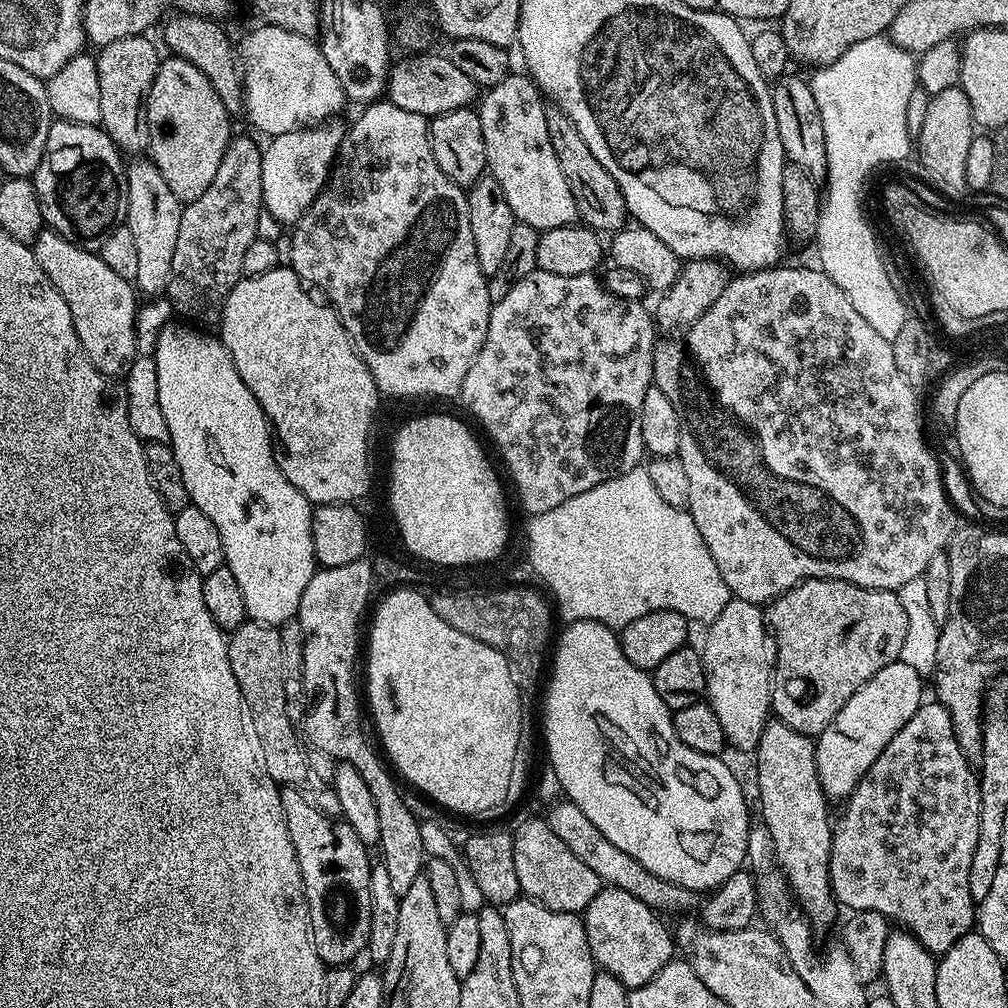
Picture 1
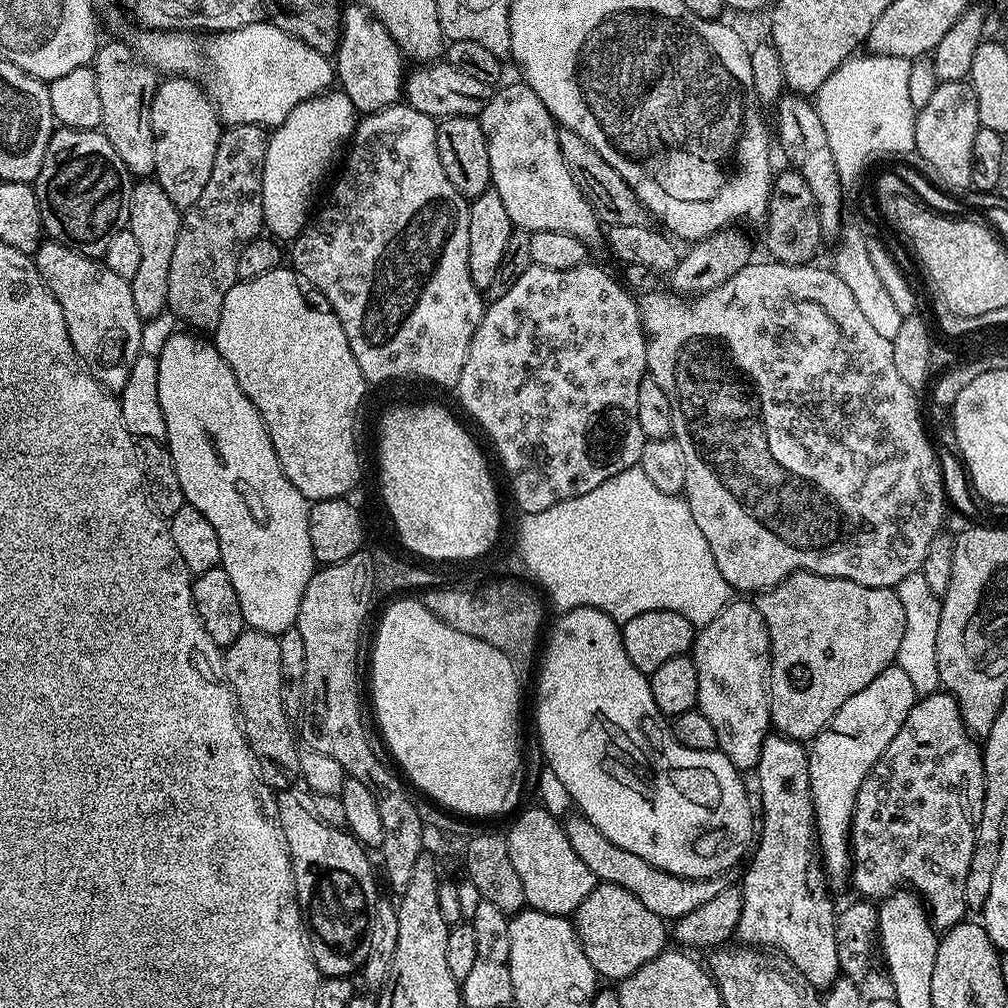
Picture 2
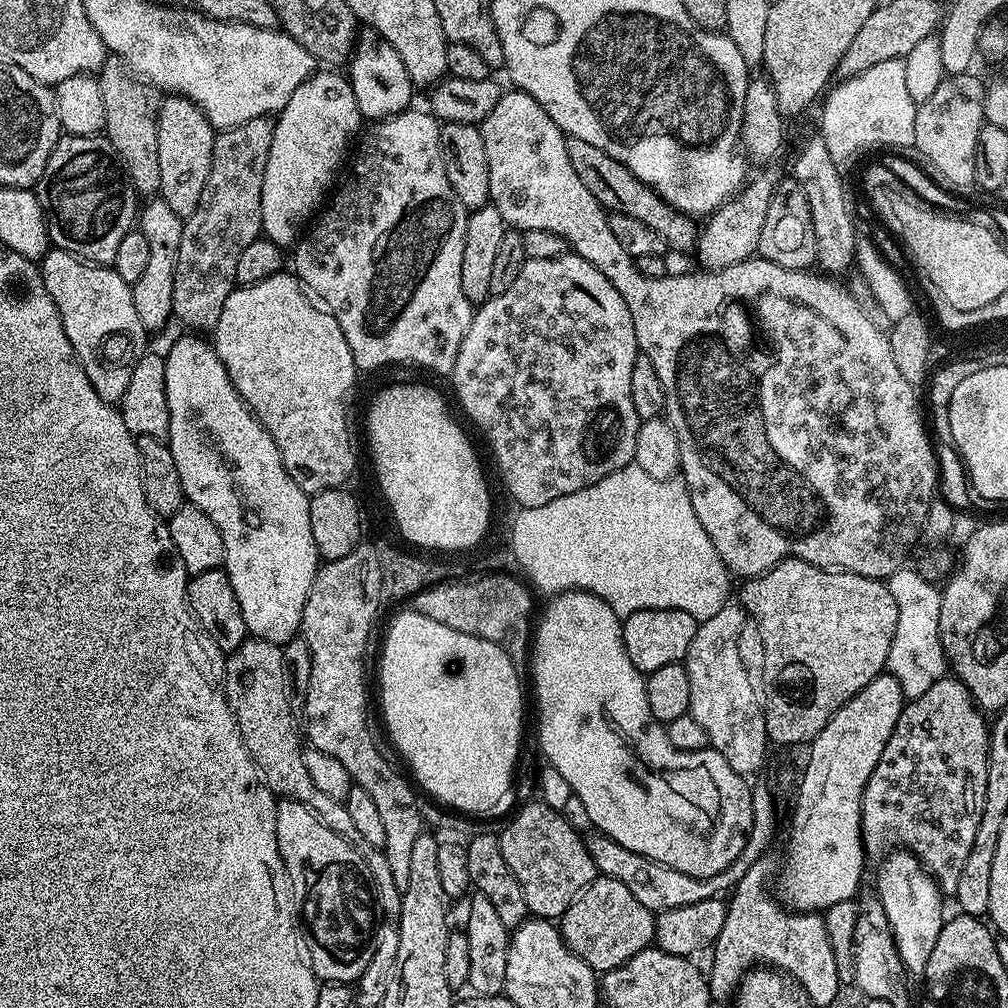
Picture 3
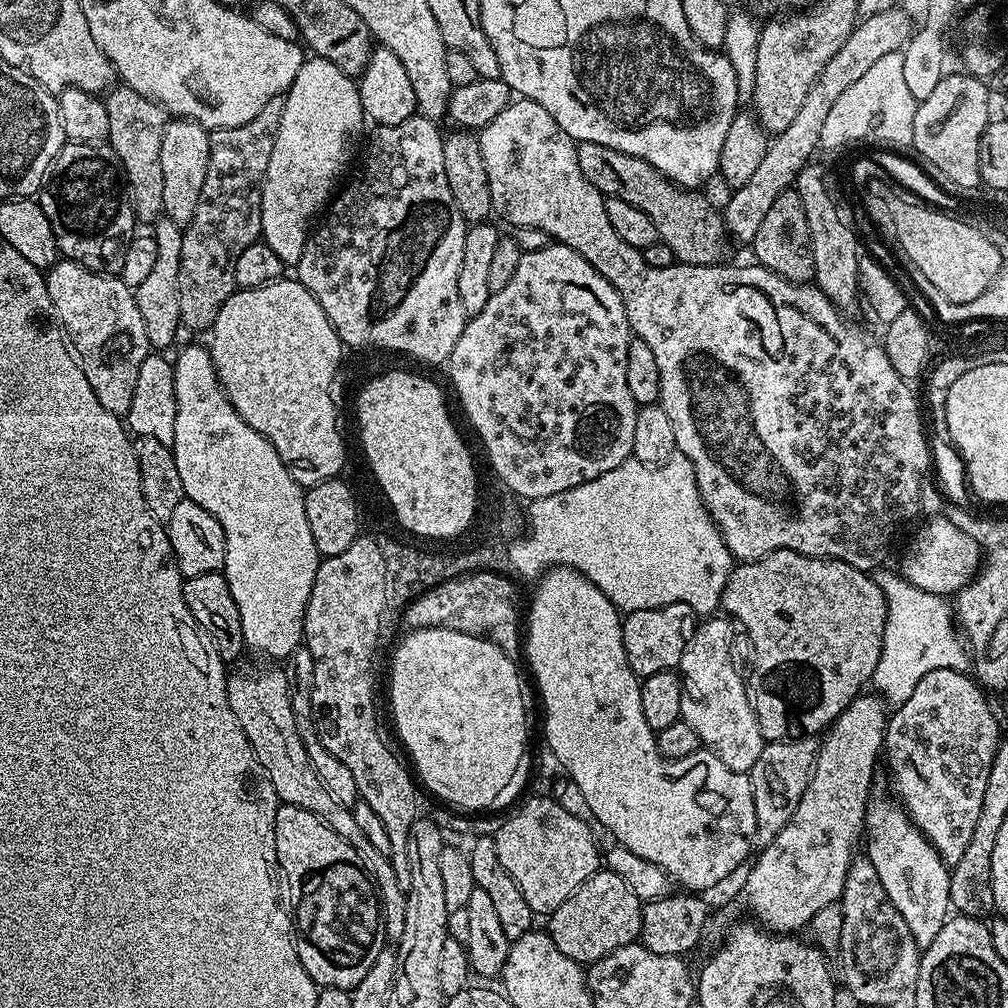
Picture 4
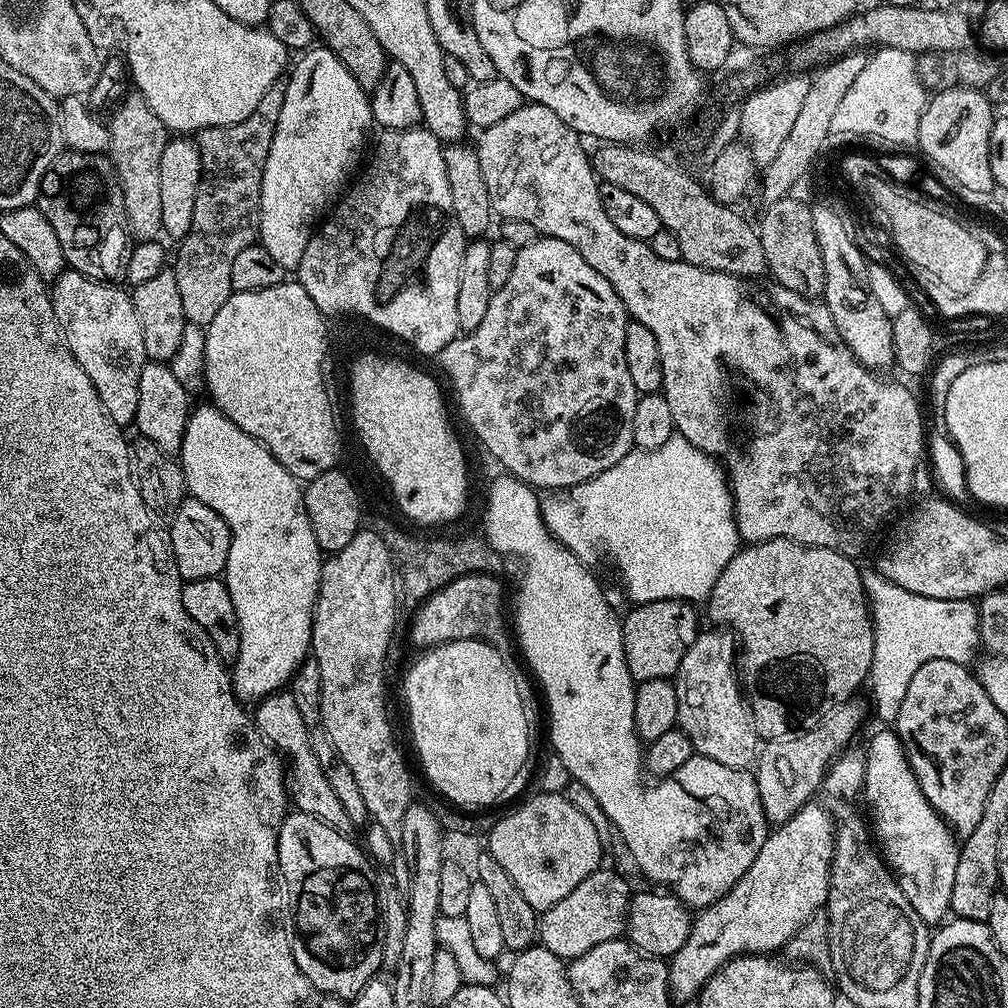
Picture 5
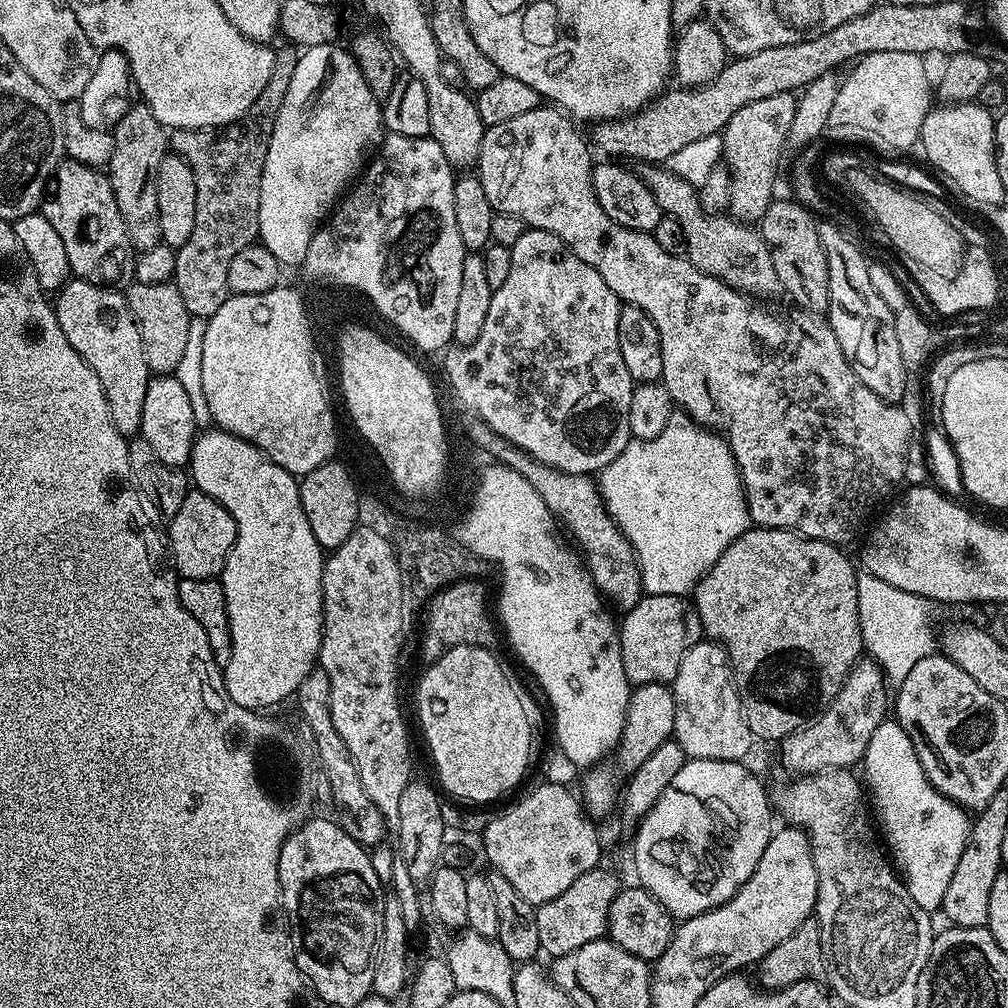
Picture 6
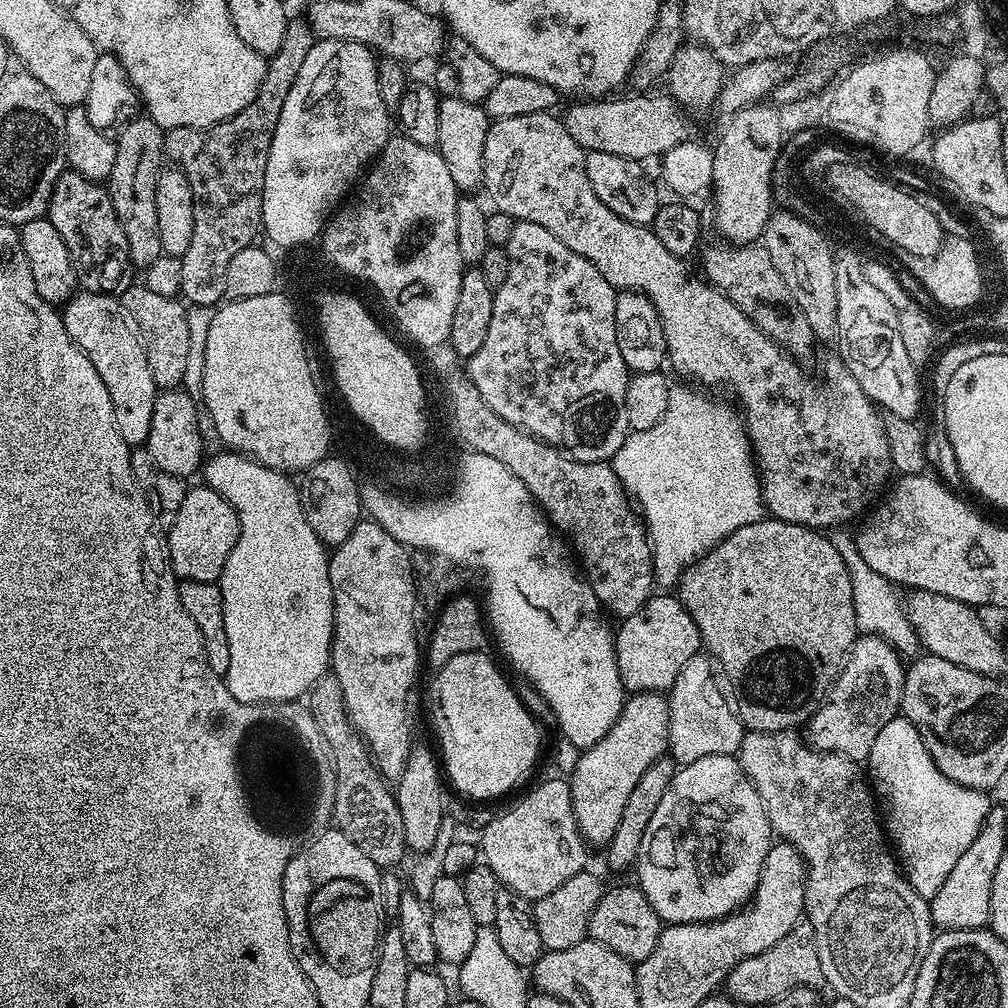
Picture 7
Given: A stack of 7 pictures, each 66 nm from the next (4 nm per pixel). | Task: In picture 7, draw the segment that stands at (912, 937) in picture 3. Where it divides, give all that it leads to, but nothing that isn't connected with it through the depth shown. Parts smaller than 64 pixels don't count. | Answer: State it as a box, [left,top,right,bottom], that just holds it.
[866,714,992,900]

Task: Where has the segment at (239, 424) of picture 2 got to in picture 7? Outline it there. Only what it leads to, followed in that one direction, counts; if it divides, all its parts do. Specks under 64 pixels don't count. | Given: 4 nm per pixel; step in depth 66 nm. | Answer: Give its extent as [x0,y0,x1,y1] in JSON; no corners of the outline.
[202,450,336,704]

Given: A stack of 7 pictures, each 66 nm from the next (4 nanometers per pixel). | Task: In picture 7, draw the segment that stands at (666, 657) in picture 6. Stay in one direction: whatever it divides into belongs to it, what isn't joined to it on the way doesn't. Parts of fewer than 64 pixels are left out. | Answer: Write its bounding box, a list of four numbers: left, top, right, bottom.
[614,594,701,693]

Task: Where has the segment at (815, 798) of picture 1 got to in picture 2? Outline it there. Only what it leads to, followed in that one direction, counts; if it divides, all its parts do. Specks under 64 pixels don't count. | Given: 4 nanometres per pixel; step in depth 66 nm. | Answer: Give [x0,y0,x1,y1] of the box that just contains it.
[734,734,841,990]

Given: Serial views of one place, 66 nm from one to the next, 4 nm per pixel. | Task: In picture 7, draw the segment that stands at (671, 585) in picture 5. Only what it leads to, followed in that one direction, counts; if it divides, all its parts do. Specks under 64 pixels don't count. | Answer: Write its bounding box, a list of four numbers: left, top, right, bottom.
[610,387,766,589]

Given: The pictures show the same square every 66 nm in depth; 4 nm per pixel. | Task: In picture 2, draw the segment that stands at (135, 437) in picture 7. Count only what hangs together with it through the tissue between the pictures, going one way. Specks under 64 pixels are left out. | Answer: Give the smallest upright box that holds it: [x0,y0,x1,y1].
[34,242,144,393]

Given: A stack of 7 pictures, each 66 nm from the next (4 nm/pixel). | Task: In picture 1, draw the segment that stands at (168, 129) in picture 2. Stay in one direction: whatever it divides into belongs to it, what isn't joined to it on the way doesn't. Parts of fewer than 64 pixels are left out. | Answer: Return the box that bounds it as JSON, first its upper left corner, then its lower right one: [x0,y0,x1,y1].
[146,55,234,202]

